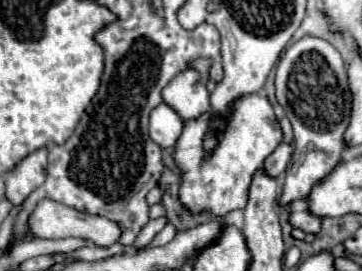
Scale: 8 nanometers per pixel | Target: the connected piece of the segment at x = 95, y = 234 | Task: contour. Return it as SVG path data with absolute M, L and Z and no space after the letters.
M41 200L29 218L31 232L37 238L89 238L97 246L113 246L119 240L119 224L77 212L55 200Z

